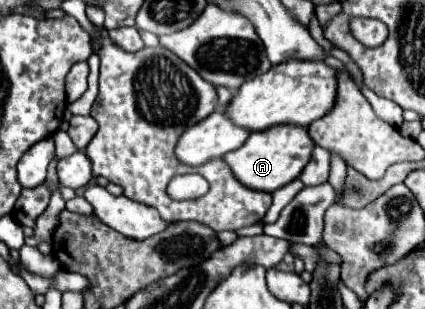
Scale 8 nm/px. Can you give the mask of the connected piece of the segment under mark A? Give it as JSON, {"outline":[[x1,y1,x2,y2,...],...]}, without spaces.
{"outline":[[275,125,273,129,251,133,251,141,247,141,243,149,235,149,235,153,227,153,227,157,223,159,227,165,231,165,231,171,239,181,243,181,243,185,273,193,299,177,303,167,309,163,313,149,315,143,305,127]]}

